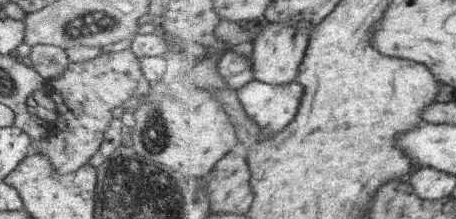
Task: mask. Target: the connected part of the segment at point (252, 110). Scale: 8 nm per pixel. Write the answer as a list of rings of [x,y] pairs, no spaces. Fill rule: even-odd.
[[[255,78],[237,91],[247,117],[259,126],[265,136],[273,136],[273,134],[288,128],[293,120],[296,120],[297,113],[304,100],[305,86],[296,80],[289,84],[267,84],[265,81]]]

